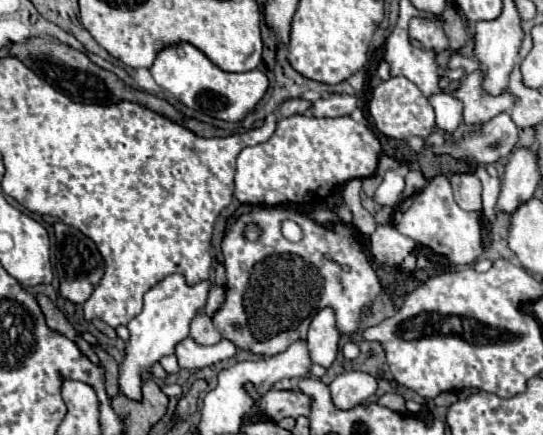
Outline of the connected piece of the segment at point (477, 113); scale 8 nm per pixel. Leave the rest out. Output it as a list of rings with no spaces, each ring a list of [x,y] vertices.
[[[474,71],[462,79],[460,89],[452,93],[464,103],[464,123],[466,125],[484,125],[502,111],[510,111],[514,97],[504,91],[500,97],[488,97],[480,89],[480,71]]]

